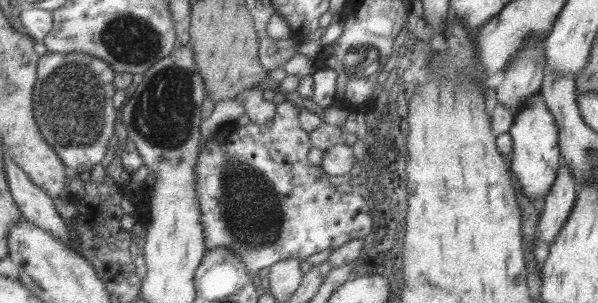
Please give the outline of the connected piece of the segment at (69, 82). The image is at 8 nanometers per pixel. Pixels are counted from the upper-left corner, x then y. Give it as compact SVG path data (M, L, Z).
M44 53L38 57L38 78L33 84L33 114L42 138L69 172L91 170L103 159L107 140L117 122L112 107L115 72L107 62L88 54Z

